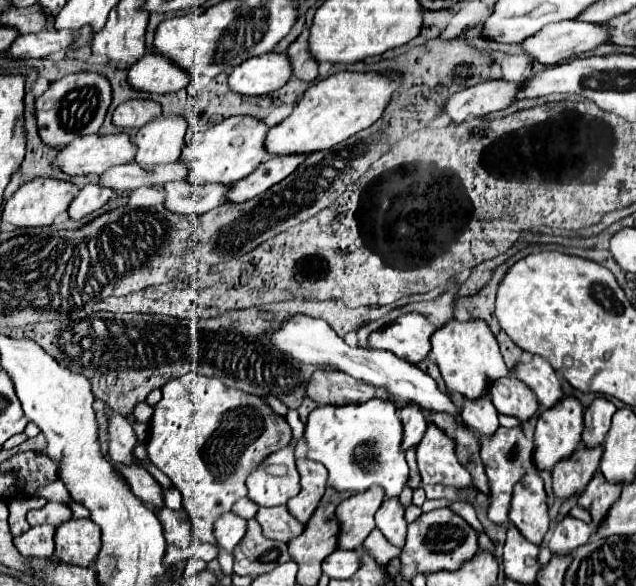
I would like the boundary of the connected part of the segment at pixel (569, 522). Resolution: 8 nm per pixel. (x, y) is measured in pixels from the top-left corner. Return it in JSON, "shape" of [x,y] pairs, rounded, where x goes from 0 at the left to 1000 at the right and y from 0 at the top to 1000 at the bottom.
{"shape":[[[888,877],[882,887],[873,891],[863,918],[863,932],[869,945],[895,945],[907,932],[923,928],[932,911],[932,901],[910,884]]]}

